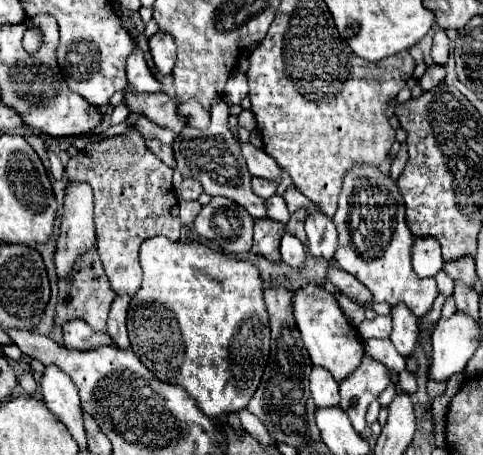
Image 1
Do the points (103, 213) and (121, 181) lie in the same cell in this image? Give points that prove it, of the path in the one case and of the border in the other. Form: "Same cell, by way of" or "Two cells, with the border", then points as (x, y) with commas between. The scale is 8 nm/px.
Same cell, by way of (113, 195)

